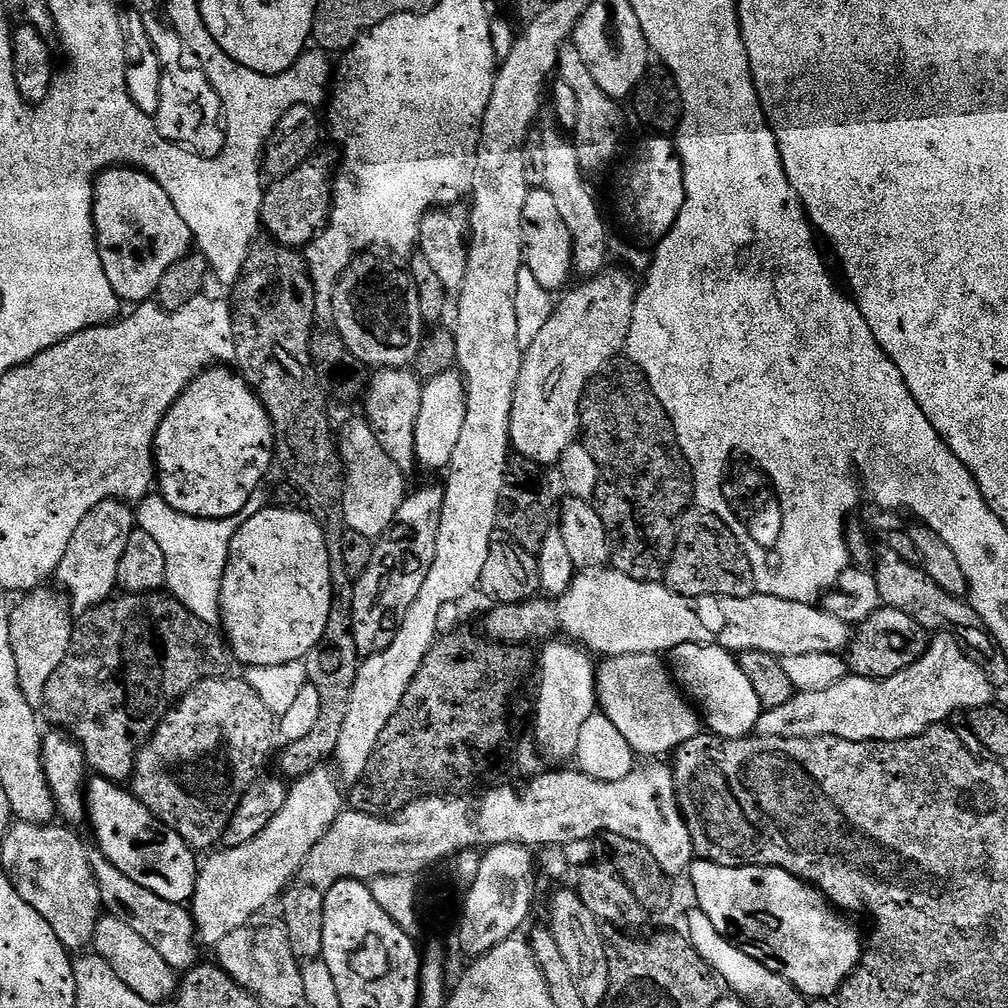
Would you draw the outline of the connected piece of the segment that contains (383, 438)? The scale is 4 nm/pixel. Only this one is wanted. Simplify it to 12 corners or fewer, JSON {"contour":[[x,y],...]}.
{"contour":[[371,373],[363,415],[401,470],[416,459],[422,380]]}

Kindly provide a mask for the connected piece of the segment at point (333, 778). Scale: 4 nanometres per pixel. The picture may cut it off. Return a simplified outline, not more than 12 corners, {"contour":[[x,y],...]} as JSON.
{"contour":[[318,767],[258,838],[213,851],[190,901],[203,943],[246,926],[340,817]]}

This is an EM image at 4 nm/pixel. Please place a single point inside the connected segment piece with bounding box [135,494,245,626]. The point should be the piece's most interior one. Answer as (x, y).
(196, 550)

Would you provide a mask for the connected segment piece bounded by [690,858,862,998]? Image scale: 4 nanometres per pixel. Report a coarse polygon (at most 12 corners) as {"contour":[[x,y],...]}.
{"contour":[[693,859],[695,903],[806,998],[839,993],[862,936],[781,868]]}

